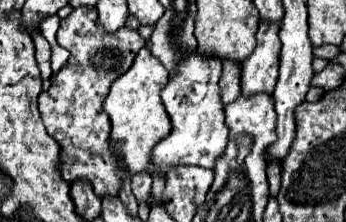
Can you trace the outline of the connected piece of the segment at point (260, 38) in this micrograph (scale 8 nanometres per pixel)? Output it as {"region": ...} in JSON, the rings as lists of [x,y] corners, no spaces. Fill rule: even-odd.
{"region":[[[260,23],[256,33],[256,49],[242,63],[242,97],[252,97],[256,93],[272,95],[278,81],[278,57],[280,57],[280,25]]]}

